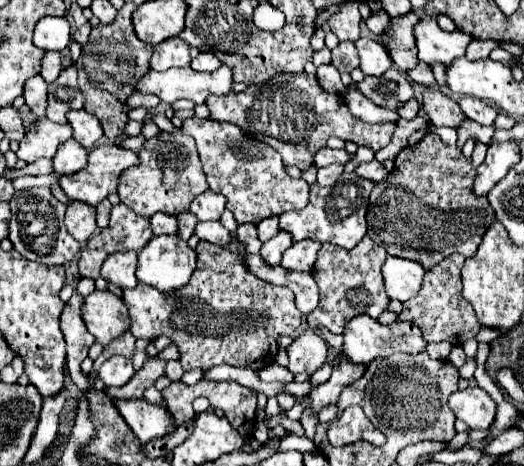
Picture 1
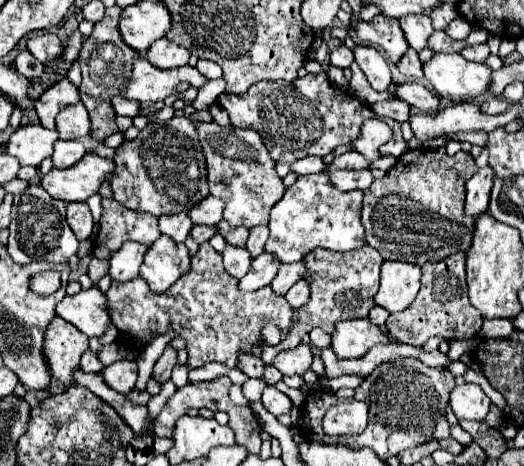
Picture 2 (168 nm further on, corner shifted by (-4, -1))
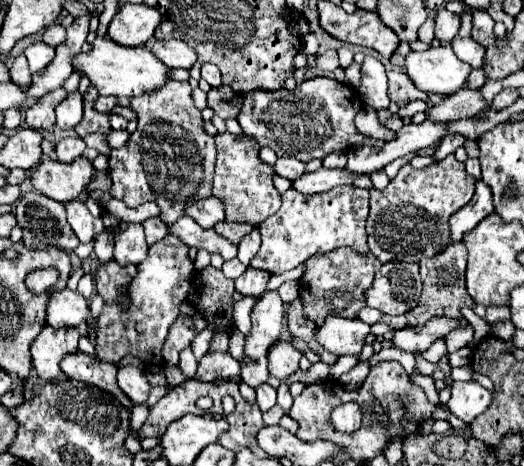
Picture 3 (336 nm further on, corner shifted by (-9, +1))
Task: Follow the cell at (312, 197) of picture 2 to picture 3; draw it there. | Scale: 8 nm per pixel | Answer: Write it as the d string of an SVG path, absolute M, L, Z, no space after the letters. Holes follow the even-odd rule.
M336 186L322 194L304 196L294 188L282 194L282 206L276 214L266 218L258 230L262 234L262 246L258 254L252 258L250 266L268 270L272 274L280 274L296 268L306 258L316 252L330 252L340 246L350 246L356 252L368 252L368 234L366 234L366 218L368 218L368 190L364 188L348 188Z

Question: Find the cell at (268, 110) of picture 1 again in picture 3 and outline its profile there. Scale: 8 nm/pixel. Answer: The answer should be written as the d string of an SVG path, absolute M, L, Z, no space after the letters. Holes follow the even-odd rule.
M316 76L304 80L294 90L256 90L244 94L244 104L238 114L238 122L246 136L256 138L262 146L272 148L278 156L292 156L302 162L314 158L326 158L330 152L344 152L356 144L382 148L385 143L358 132L354 116L362 110L364 102L350 86L328 78Z

